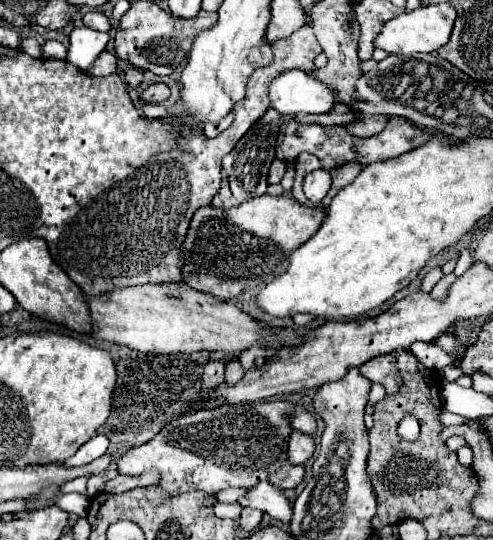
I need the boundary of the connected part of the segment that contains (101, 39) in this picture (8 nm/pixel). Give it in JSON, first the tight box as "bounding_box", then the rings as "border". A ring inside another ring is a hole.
{"bounding_box":[68,28,108,72],"border":[[[74,28],[70,34],[70,48],[68,48],[68,62],[78,66],[80,70],[88,72],[98,54],[108,44],[108,34],[96,32],[92,28]]]}

